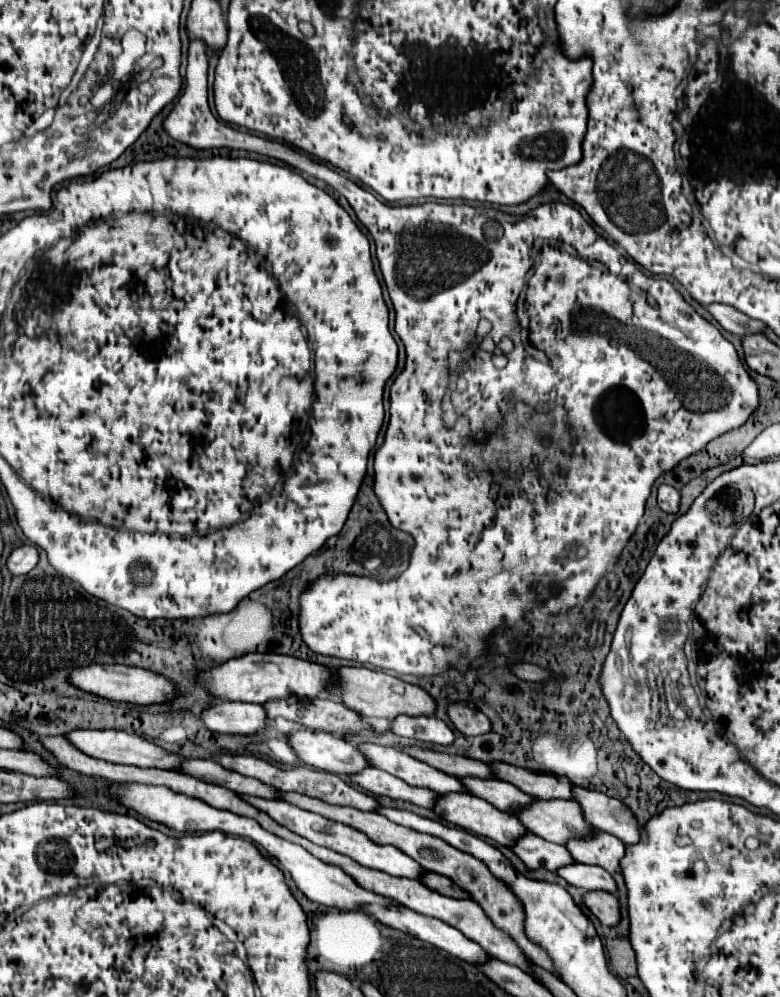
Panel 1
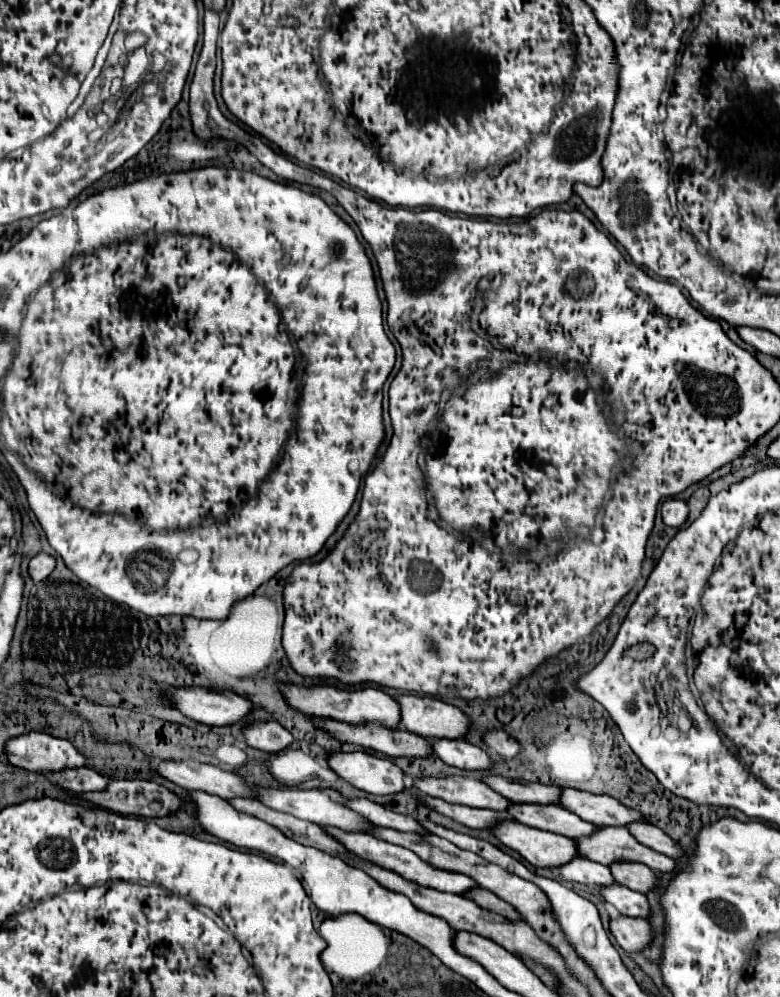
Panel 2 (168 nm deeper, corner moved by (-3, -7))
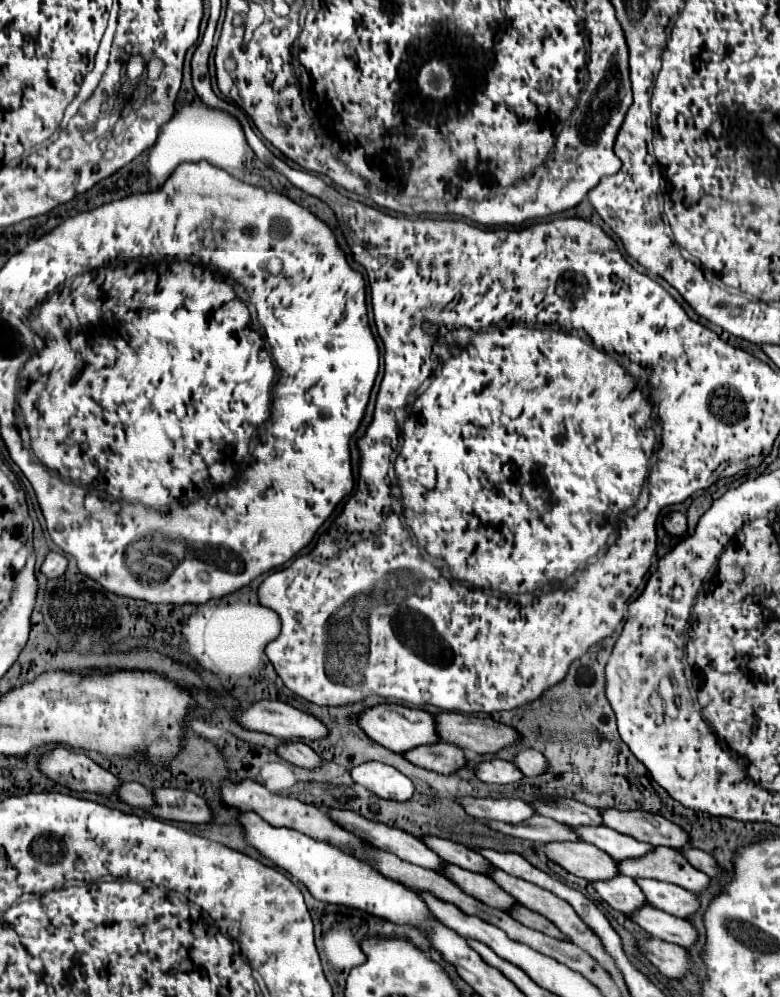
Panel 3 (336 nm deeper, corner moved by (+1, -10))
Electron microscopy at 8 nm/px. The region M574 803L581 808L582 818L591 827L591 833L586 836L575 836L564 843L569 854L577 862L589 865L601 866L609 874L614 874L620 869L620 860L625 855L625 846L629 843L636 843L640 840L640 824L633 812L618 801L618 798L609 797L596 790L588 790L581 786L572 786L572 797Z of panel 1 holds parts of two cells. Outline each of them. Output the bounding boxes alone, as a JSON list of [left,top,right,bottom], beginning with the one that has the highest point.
[[571,785,640,845],[564,828,626,875]]

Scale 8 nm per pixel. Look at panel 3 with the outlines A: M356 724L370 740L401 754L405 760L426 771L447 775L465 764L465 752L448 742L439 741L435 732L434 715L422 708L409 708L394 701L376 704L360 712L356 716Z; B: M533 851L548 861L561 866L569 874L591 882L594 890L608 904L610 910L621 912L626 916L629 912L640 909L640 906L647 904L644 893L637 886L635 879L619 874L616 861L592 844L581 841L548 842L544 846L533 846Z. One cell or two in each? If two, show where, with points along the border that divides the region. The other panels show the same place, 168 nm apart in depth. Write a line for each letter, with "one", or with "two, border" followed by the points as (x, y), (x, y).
A: two, border (438, 741), (427, 744), (421, 743), (400, 753)
B: two, border (618, 874), (607, 879), (598, 879), (591, 882)

